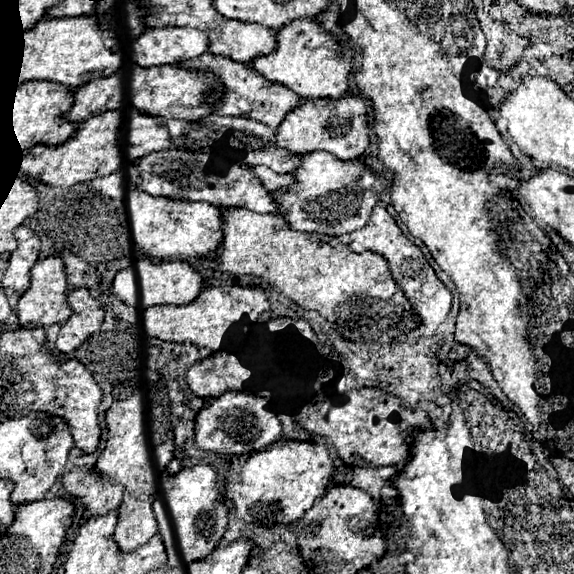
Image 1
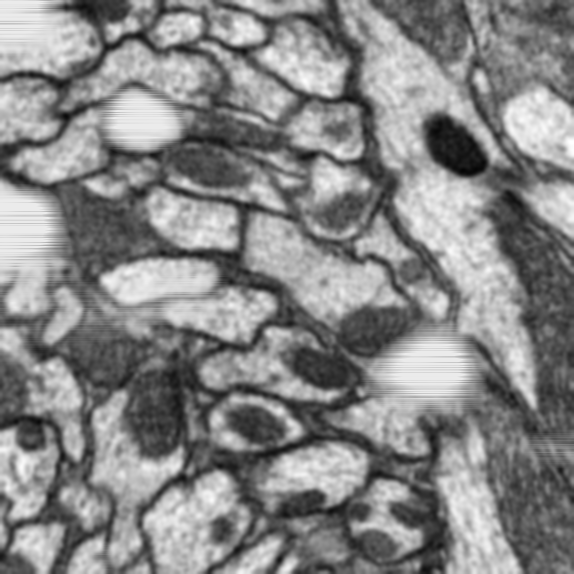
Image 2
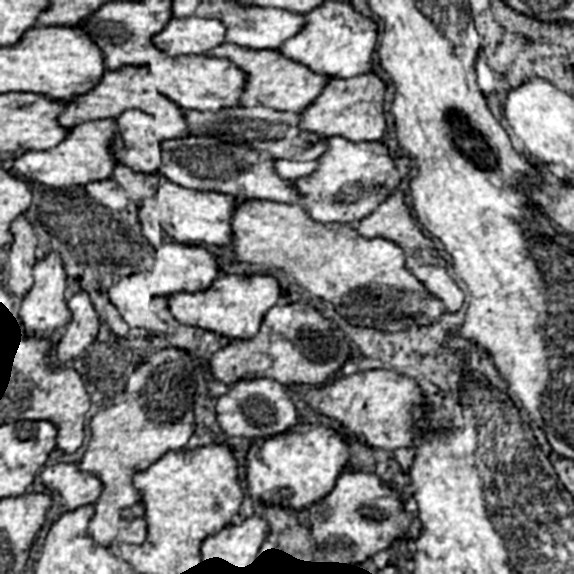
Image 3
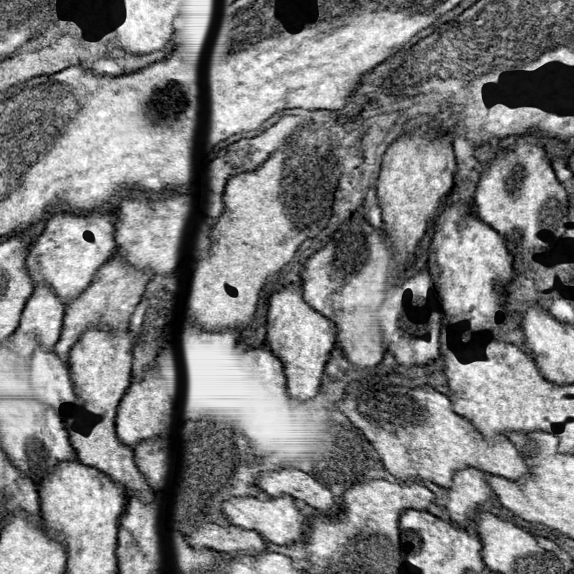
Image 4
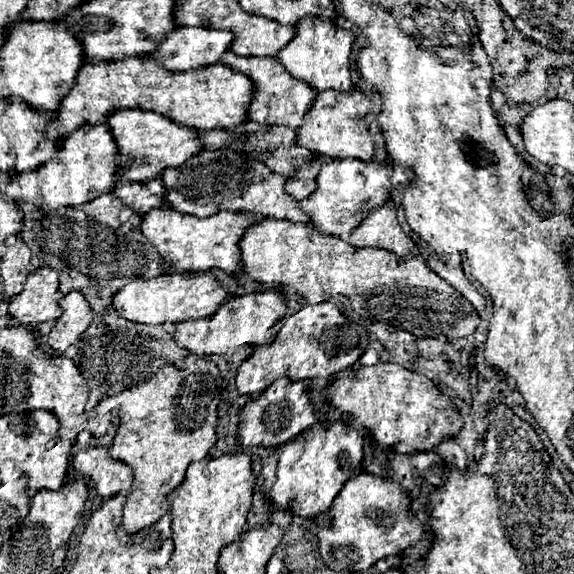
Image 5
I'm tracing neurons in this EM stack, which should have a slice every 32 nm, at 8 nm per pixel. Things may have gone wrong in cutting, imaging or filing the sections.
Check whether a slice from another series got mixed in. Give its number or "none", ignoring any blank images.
none

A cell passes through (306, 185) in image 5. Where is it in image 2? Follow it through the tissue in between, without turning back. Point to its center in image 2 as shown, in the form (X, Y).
(286, 183)

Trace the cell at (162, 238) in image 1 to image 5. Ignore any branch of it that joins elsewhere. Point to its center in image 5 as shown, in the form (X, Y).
(193, 245)

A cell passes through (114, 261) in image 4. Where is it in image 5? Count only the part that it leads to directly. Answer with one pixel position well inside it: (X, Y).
(278, 98)

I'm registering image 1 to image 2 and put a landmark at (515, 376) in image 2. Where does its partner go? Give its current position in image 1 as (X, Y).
(516, 393)

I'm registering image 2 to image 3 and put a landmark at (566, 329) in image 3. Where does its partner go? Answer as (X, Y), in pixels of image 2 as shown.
(554, 320)

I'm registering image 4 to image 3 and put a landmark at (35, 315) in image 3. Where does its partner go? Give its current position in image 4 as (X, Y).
(287, 531)

